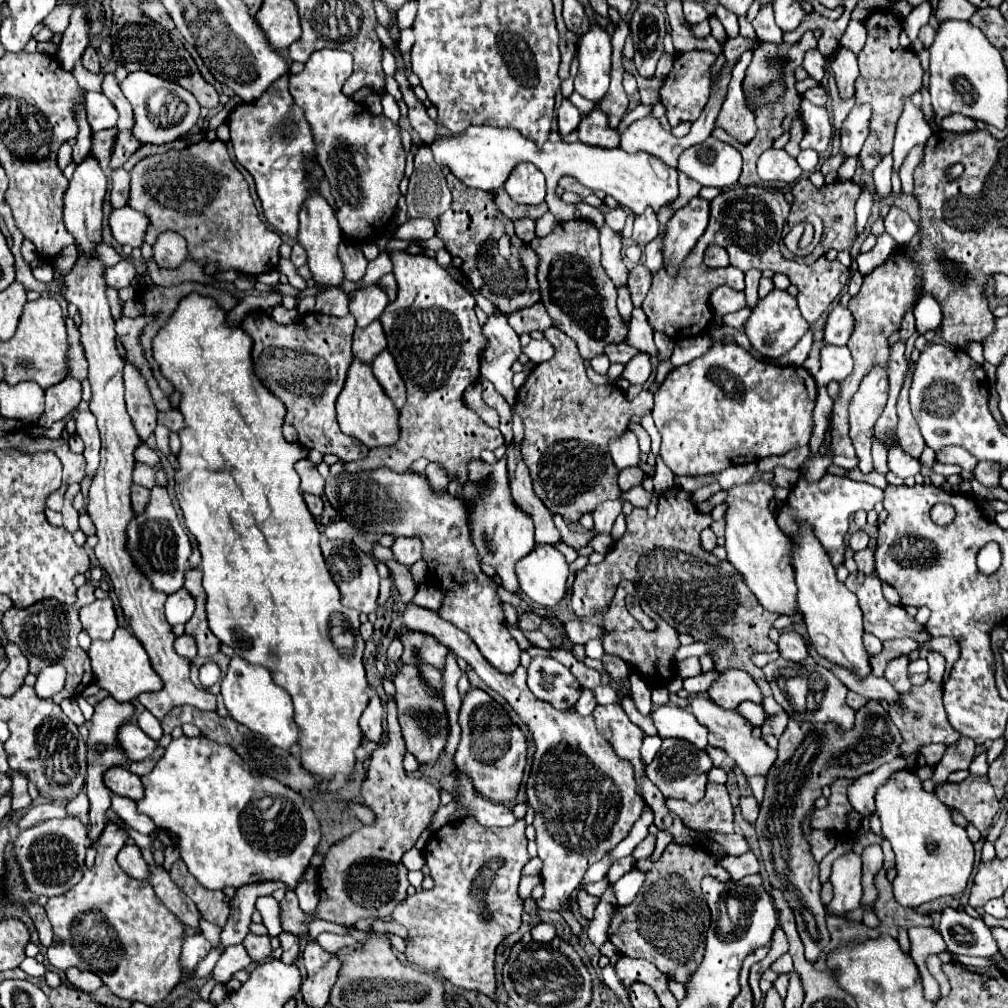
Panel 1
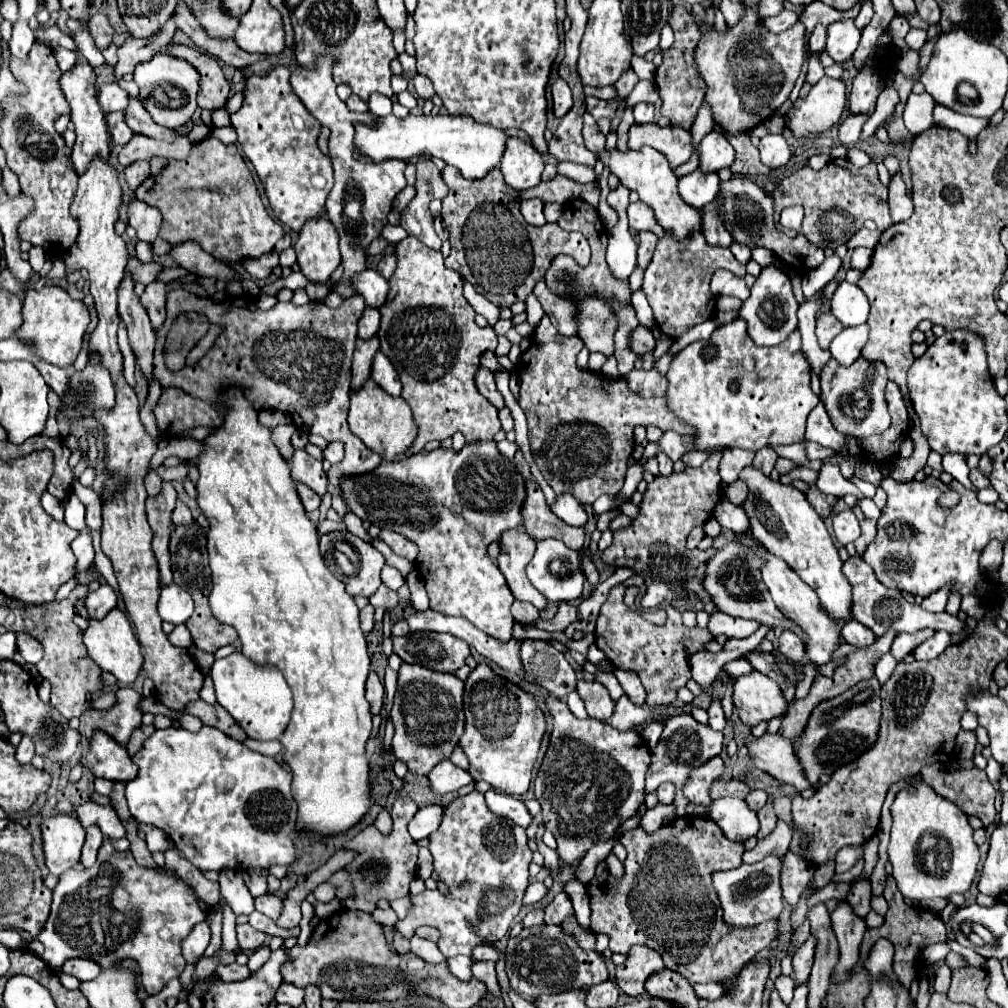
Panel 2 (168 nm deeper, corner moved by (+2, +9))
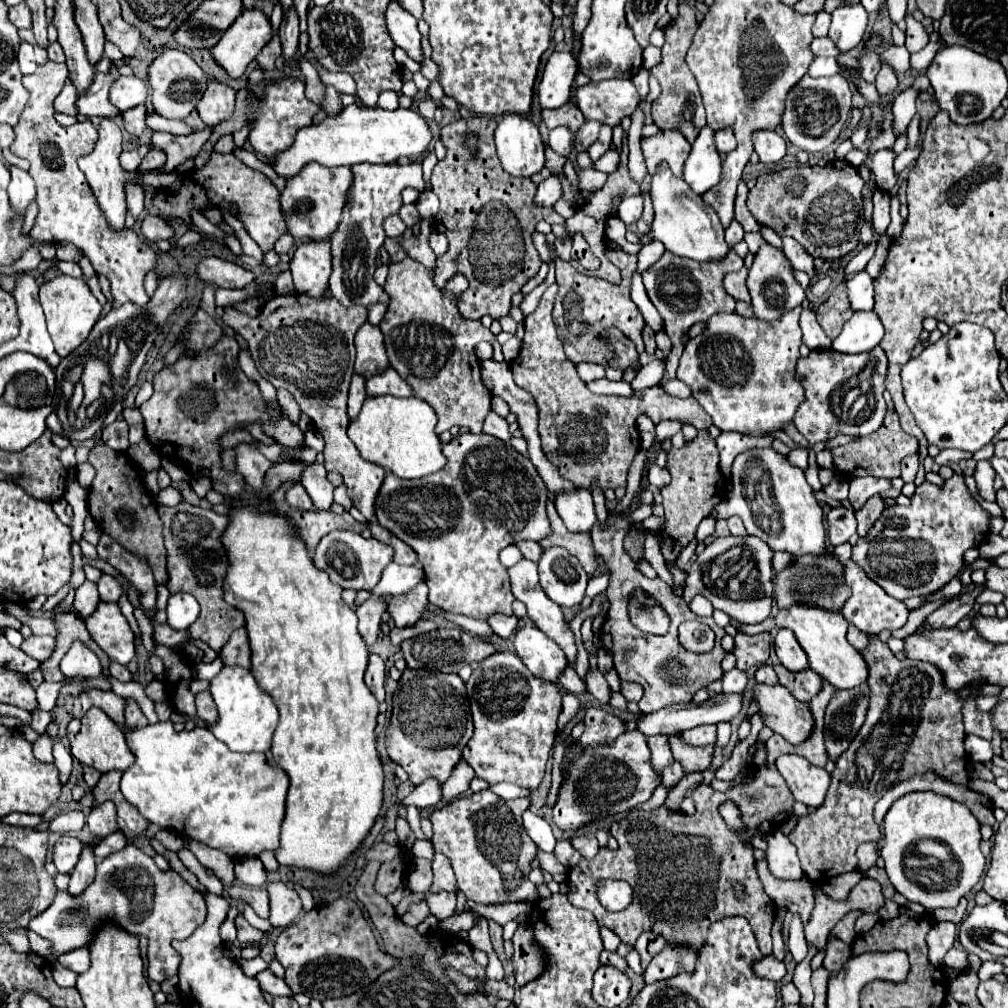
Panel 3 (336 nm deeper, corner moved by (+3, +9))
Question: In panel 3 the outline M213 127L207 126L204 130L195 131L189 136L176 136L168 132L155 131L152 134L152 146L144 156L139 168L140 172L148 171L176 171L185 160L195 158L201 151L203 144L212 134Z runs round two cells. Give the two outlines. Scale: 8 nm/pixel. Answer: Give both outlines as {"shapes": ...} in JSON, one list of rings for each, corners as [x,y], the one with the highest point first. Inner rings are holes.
{"shapes":[[[[207,126],[204,130],[195,131],[189,136],[176,136],[169,134],[168,132],[155,131],[152,134],[152,145],[156,145],[163,149],[167,156],[167,162],[164,166],[161,166],[161,171],[176,171],[176,167],[179,166],[185,160],[189,158],[195,158],[201,151],[203,144],[212,134],[213,127]]],[[[152,145],[137,170],[140,172],[159,171],[165,162],[167,162],[167,156],[163,149]]]]}

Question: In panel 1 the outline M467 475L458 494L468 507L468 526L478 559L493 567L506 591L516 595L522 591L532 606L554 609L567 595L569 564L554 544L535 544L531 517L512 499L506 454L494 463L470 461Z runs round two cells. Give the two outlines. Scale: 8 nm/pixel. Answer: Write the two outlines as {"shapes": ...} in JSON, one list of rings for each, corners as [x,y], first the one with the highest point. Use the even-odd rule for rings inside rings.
{"shapes":[[[[506,454],[494,463],[486,463],[482,460],[470,461],[467,465],[467,475],[458,494],[468,507],[468,526],[478,559],[493,567],[506,591],[517,595],[520,586],[515,576],[515,564],[528,555],[536,544],[531,517],[512,499]]],[[[536,544],[528,555],[515,564],[515,576],[520,591],[532,606],[554,609],[567,595],[565,583],[570,575],[569,564],[563,554],[553,546],[554,544]]]]}

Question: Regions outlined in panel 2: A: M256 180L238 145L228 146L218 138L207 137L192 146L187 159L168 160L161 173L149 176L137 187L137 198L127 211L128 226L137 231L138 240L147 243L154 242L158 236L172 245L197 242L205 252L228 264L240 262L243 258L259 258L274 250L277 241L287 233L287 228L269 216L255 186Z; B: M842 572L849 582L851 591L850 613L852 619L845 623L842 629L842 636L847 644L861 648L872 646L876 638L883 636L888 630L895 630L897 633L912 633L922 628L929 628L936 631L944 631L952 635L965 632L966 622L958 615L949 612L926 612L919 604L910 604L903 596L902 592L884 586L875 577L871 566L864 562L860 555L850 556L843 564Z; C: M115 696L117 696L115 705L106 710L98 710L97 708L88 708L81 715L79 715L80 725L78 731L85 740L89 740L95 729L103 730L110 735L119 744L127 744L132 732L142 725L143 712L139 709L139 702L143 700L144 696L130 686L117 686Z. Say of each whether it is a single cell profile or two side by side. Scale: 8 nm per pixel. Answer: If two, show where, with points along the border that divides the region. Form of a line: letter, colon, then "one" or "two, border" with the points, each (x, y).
A: two, border (136, 200), (139, 199), (149, 205), (153, 205), (160, 212), (162, 219), (158, 235)
B: two, border (851, 619), (862, 623), (876, 637)
C: one

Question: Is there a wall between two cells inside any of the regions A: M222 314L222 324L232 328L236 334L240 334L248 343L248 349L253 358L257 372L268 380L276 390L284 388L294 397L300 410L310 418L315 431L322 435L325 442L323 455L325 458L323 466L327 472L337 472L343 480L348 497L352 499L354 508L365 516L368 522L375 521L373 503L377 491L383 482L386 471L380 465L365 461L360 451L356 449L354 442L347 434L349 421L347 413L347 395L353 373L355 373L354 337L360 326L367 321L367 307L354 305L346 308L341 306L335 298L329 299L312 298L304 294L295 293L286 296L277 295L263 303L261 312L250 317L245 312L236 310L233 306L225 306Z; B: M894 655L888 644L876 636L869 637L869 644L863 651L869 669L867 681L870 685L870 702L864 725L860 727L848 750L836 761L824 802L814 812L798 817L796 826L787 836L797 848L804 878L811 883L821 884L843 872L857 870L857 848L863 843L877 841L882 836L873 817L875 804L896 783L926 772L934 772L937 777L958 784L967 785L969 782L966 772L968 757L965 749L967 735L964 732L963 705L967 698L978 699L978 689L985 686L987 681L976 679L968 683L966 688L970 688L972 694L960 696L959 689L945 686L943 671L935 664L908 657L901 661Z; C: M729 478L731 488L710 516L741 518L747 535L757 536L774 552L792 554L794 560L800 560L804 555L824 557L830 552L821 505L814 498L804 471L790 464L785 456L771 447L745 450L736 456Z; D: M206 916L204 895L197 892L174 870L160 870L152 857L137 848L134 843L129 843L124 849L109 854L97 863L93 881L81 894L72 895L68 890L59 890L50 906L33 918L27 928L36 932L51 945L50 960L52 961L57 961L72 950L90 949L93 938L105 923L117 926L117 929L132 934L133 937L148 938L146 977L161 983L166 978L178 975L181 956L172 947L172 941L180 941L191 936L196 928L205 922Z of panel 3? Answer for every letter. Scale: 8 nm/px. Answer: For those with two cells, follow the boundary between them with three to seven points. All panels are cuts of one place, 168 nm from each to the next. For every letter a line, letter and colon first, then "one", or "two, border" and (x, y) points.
A: one
B: one
C: one
D: one

